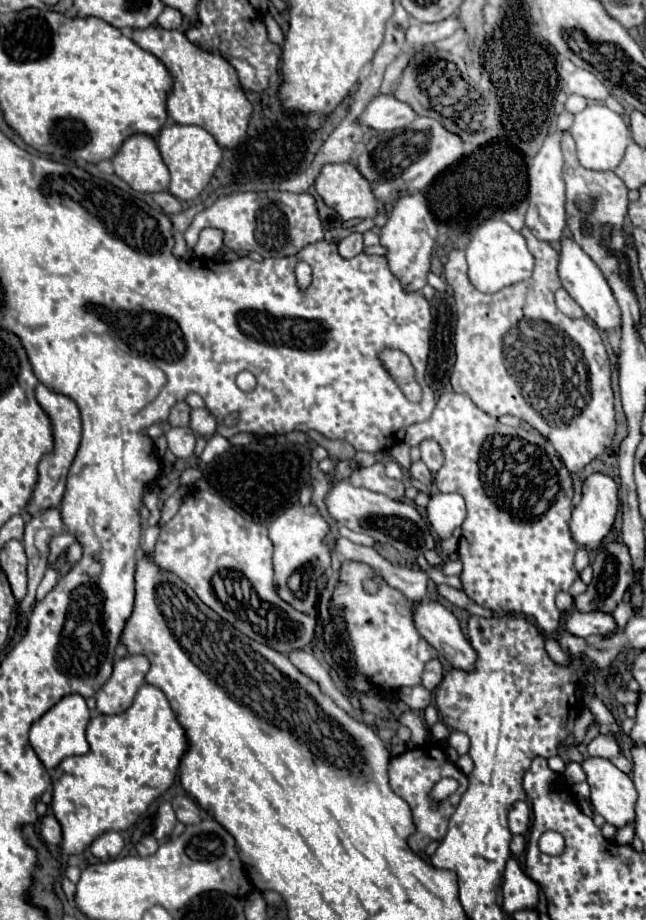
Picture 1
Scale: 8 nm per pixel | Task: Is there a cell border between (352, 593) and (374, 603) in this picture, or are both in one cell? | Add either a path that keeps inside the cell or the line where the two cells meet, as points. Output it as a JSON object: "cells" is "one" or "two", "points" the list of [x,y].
{"cells":"one","points":[[363,600]]}

